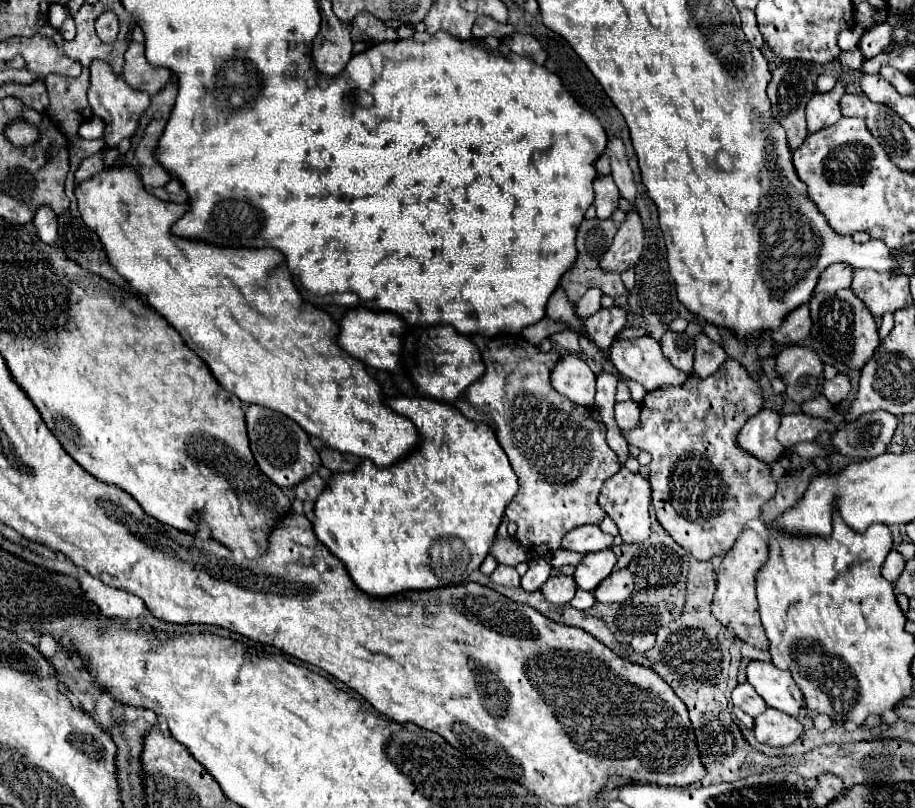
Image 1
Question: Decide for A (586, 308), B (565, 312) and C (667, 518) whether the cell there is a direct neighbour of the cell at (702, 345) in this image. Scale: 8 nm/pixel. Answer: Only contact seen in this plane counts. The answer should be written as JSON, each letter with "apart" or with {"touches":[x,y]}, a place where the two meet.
{"A":"apart","B":"apart","C":{"touches":[711,373]}}

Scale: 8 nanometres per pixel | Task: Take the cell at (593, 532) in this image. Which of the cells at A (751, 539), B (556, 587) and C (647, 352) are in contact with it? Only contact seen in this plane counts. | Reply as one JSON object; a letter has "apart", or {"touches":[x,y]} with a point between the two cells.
{"A":"apart","B":"apart","C":"apart"}

